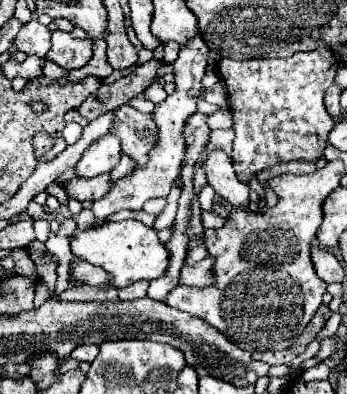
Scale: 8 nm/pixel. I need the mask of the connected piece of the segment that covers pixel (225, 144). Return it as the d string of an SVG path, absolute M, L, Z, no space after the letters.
M230 128L230 130L218 129L211 131L210 143L208 143L208 145L206 145L206 149L202 151L202 155L206 155L206 151L210 151L210 147L220 147L222 151L232 153L234 138L235 133L233 128Z

